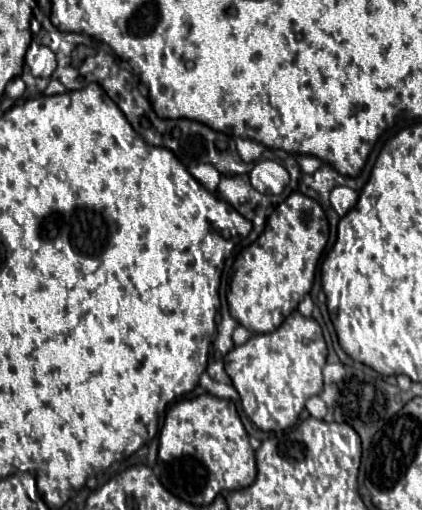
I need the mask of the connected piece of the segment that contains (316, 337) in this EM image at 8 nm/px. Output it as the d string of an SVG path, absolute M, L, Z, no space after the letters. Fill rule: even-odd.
M296 310L272 334L256 334L246 344L234 346L224 358L224 368L226 368L228 376L232 378L234 388L240 394L246 416L260 430L276 432L276 430L286 430L286 428L294 426L300 412L304 410L306 400L310 396L316 396L322 392L322 368L326 364L326 356L328 356L328 350L326 350L326 342L324 342L318 322L314 322L314 318L304 318Z

